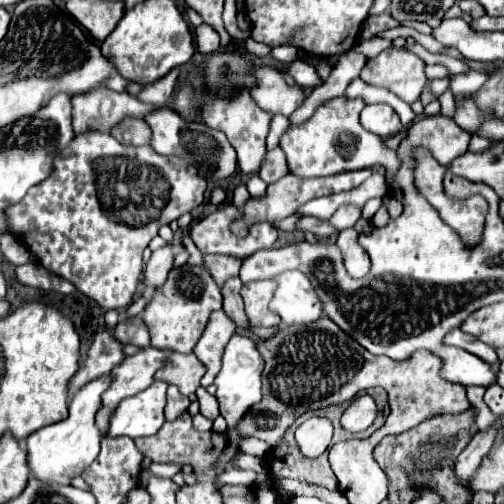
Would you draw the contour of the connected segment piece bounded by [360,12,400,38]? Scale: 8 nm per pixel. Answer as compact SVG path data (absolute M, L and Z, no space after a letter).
M382 13L374 17L368 17L362 24L360 36L370 38L378 32L399 27L400 24L389 13Z

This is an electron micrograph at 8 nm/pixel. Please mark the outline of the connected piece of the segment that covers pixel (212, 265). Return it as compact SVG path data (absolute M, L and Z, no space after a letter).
M206 255L204 261L206 261L206 269L210 271L210 275L220 287L222 283L226 283L226 279L236 277L242 265L242 259L230 255Z

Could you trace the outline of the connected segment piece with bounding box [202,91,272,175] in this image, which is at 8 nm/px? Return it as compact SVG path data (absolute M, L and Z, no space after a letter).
M242 91L242 95L238 95L238 99L218 99L218 103L210 103L210 107L206 107L206 111L202 111L202 121L206 125L210 125L212 129L226 133L230 145L238 153L238 165L240 165L242 173L252 175L260 169L262 159L266 155L264 141L270 131L272 115L268 111L260 109L248 91Z

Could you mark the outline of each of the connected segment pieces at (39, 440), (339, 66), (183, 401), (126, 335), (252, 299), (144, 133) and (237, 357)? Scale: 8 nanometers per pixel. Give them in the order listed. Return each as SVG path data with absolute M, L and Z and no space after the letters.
M100 377L90 381L72 401L70 401L70 415L68 419L42 427L40 431L32 433L26 439L26 449L28 449L28 469L30 475L42 481L54 481L60 485L70 485L70 481L80 475L98 455L100 451L100 431L94 425L94 415L102 405L102 393L110 385L110 377Z
M346 51L338 61L336 65L332 67L332 73L330 77L324 81L324 85L316 87L312 91L312 95L306 99L306 105L296 109L288 121L290 121L290 127L302 123L304 119L310 119L310 115L316 111L316 107L320 107L320 103L326 103L328 99L334 99L338 95L344 95L346 87L350 85L352 79L356 79L362 71L366 63L366 57L356 53L356 51Z
M168 387L168 403L166 403L166 419L174 421L182 411L186 411L190 405L190 399L178 391L178 387Z
M142 315L136 317L126 317L114 327L114 335L124 343L132 343L138 347L148 347L150 345L150 335L146 331L146 323L142 323Z
M272 279L242 285L242 299L246 303L246 315L250 319L250 325L272 327L282 323L278 319L278 313L270 311L270 299L274 291L276 291L276 283Z
M124 119L110 131L110 135L126 145L148 145L150 143L150 127L142 119Z
M234 333L232 339L228 341L228 345L226 345L226 351L224 351L224 357L222 357L222 369L220 369L220 373L214 381L214 385L218 387L216 399L218 399L218 405L220 405L220 415L228 423L228 433L230 433L230 443L232 445L238 445L246 437L242 433L238 433L236 427L244 419L246 411L262 399L262 381L260 381L262 367L264 367L264 363L262 363L260 351L256 347L256 341L248 335L244 335L244 333Z

